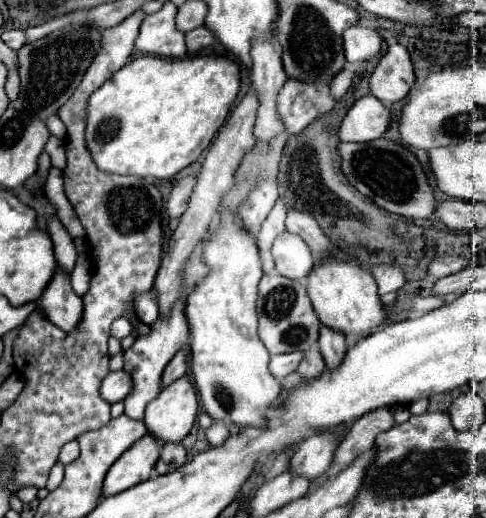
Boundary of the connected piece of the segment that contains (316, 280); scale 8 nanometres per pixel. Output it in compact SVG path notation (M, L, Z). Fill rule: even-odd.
M347 253L347 261L343 261L343 257L335 257L335 261L315 263L311 273L307 275L307 293L319 321L345 335L365 337L373 329L385 325L387 313L379 299L377 283L371 273L355 265L355 257L351 253Z

